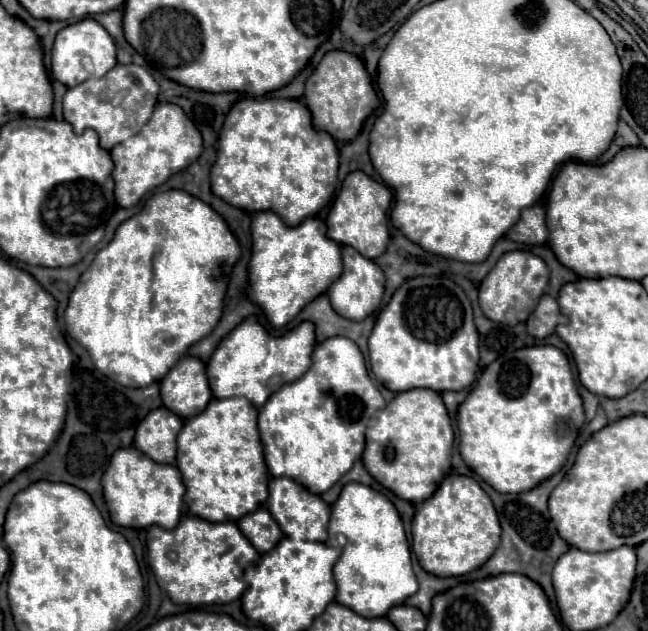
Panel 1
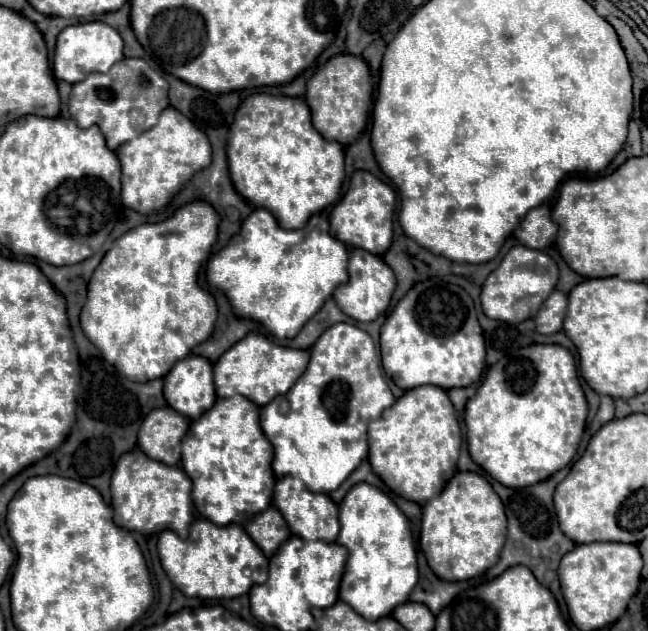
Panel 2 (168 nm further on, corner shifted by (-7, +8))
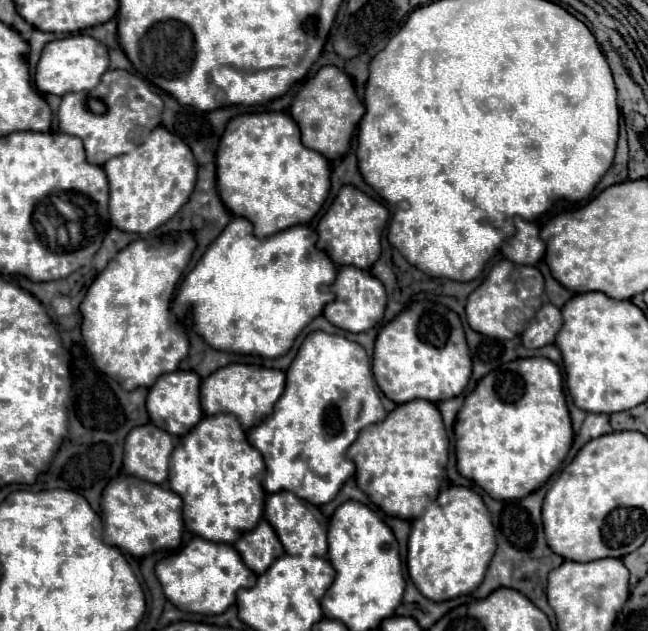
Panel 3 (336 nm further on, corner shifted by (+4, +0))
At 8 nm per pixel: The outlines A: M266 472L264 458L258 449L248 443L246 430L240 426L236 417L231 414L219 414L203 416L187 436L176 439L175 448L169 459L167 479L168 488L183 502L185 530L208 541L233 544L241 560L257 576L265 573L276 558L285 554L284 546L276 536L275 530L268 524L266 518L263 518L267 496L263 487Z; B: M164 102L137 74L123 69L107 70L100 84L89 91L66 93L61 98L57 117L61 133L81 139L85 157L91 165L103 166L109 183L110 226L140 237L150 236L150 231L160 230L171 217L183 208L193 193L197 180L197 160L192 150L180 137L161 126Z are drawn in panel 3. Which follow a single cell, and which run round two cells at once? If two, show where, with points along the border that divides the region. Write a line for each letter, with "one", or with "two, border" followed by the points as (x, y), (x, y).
A: two, border (262, 517), (255, 527), (250, 531), (244, 532), (232, 543)
B: two, border (160, 126), (158, 125), (130, 152), (114, 156), (102, 165)

